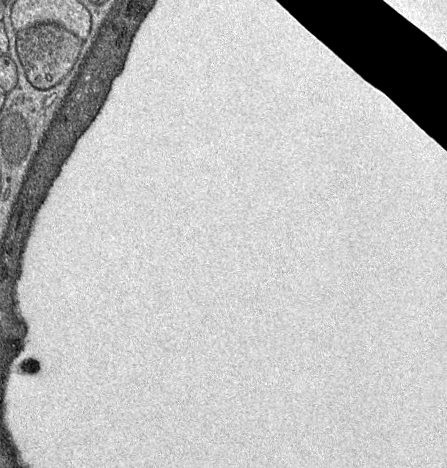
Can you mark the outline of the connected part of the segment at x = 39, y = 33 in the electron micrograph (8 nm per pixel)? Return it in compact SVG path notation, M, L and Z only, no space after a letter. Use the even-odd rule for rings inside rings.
M39 23L17 31L17 52L32 86L48 89L59 83L73 67L82 40L55 23Z

